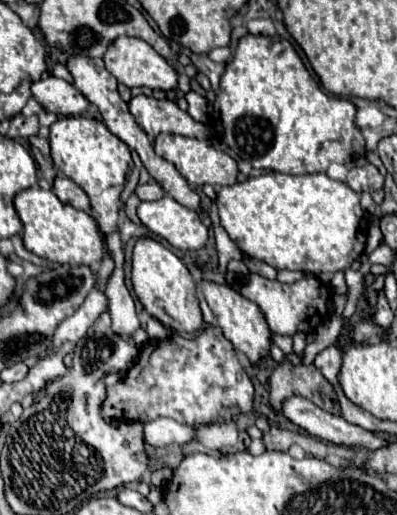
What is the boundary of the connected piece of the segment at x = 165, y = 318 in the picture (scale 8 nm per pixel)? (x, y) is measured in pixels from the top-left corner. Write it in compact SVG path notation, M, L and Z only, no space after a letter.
M139 239L133 249L133 287L139 295L145 311L161 321L165 327L175 329L177 333L195 333L203 327L203 317L199 299L197 298L196 282L191 273L183 265L183 261L163 247L155 239Z

